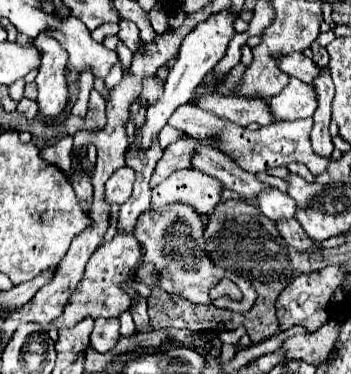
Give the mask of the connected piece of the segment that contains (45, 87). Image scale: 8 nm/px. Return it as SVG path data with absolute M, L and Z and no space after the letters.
M39 34L35 46L41 50L41 68L35 78L39 88L39 116L49 122L67 106L67 82L63 76L67 68L67 52L49 34Z

